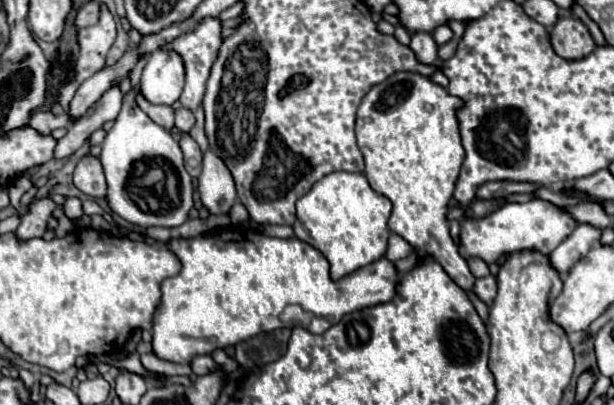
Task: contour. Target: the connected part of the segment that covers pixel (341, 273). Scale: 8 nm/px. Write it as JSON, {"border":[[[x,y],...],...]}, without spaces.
{"border":[[[334,171],[316,181],[314,187],[296,201],[294,233],[300,241],[310,243],[326,255],[330,261],[330,275],[338,281],[384,257],[390,237],[390,213],[392,203],[372,191],[364,173]]]}

